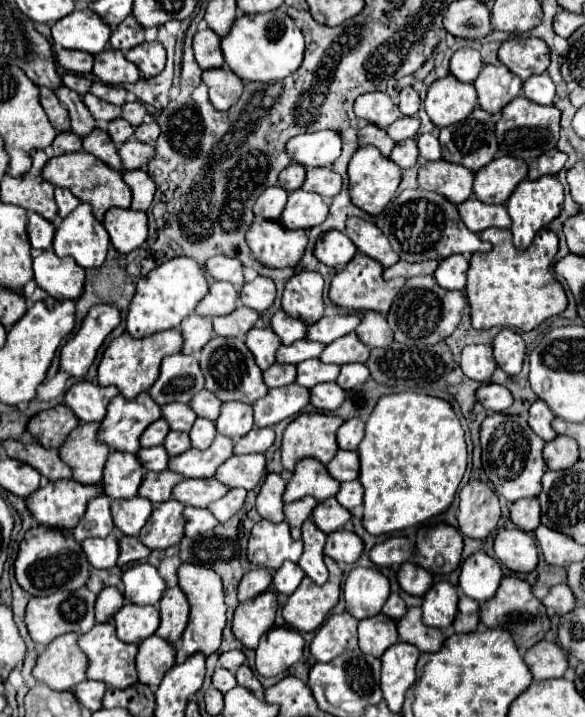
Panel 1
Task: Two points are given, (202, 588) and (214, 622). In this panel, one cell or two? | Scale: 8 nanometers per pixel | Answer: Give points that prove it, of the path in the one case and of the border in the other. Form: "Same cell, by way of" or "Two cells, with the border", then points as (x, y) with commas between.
Same cell, by way of (206, 605)

